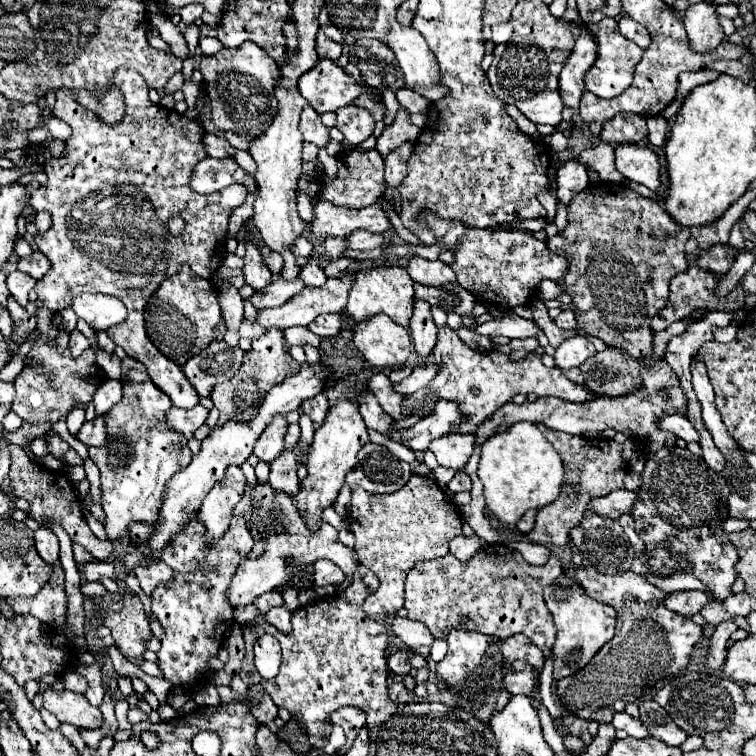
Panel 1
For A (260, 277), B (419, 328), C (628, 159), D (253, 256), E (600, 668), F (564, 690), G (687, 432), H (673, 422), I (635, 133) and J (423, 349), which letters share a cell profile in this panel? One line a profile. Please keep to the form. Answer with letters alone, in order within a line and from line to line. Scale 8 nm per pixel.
A D
B J
C
E F
G H
I

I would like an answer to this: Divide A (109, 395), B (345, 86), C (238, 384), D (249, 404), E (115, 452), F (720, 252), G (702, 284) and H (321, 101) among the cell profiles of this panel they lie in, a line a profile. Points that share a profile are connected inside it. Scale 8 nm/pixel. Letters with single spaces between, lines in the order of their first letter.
A
B H
C D
E
F
G

